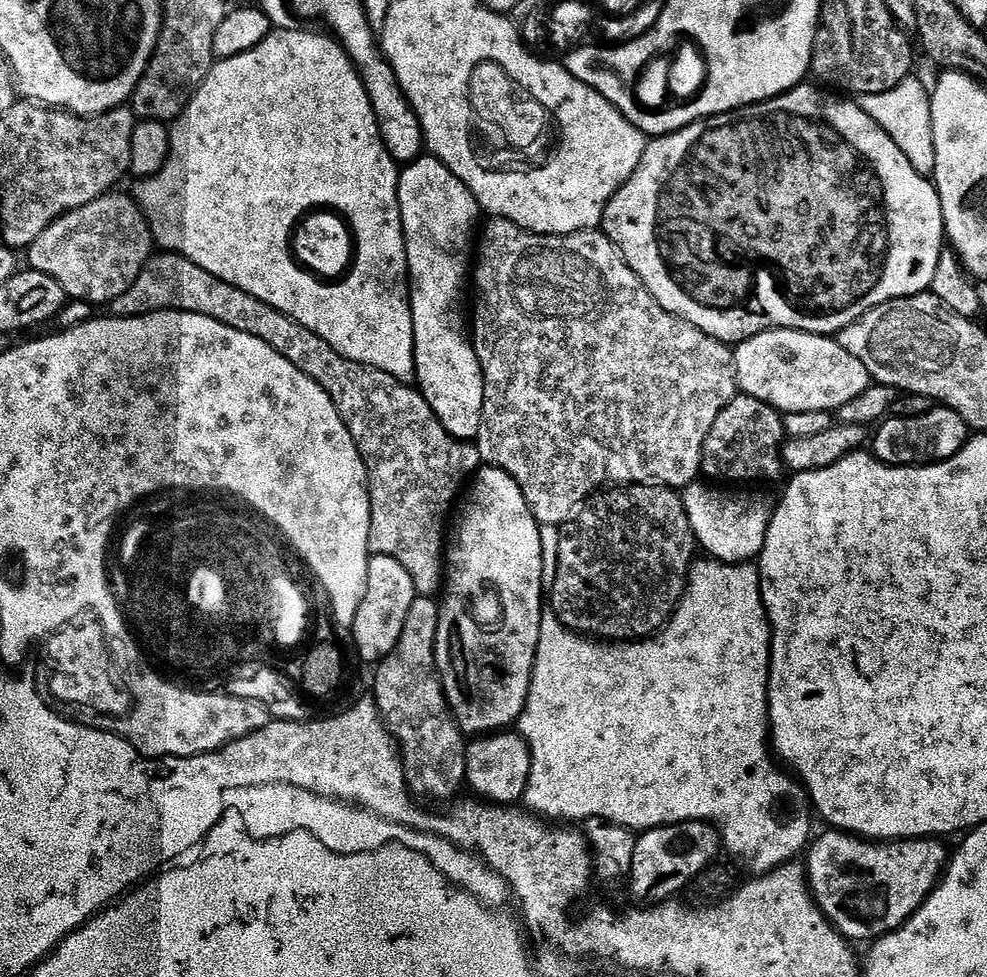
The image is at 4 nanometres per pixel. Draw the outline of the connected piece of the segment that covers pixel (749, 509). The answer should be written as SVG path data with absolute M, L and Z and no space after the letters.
M697 482L683 489L681 500L687 512L687 517L690 518L693 537L699 547L701 544L707 551L705 553L713 559L720 560L726 564L747 563L759 557L761 550L764 548L771 520L771 503L768 504L764 497L754 492L734 492L720 488L723 487L708 482Z

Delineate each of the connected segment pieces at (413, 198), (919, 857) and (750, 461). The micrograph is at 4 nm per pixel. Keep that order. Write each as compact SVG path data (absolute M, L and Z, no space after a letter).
M421 154L411 164L403 165L398 182L398 206L402 214L408 274L420 276L420 292L466 292L470 261L474 256L474 233L478 228L476 219L482 216L474 194L470 194L467 186L438 157Z
M824 831L806 849L806 879L820 912L849 942L872 942L905 924L932 893L946 864L943 843L936 838L877 842L851 832Z
M738 394L721 410L718 418L714 418L714 426L710 426L710 434L706 434L706 442L700 459L701 473L712 482L778 479L780 472L785 471L784 463L780 461L780 449L786 439L784 420L785 417L766 402L762 402L753 396Z

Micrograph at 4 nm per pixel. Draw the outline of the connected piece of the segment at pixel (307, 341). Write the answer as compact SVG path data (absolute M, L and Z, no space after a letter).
M161 251L153 255L142 274L134 278L134 286L130 286L126 294L118 294L118 298L112 300L110 312L113 316L193 312L214 318L214 322L222 322L222 326L242 330L242 334L262 338L266 346L274 346L282 358L298 366L302 374L318 382L318 386L330 394L356 444L382 444L382 426L400 428L400 432L416 432L416 444L454 444L460 441L444 429L442 422L438 422L434 410L430 410L430 402L426 402L419 387L403 384L398 378L377 368L347 360L338 354L338 350L322 342L314 330L306 330L302 322L294 322L294 318L274 310L274 306L266 306L266 302L246 294L246 290L238 290L238 286L230 286L222 282L222 278L214 278L214 274L202 270L202 266L194 266L194 262L174 252Z

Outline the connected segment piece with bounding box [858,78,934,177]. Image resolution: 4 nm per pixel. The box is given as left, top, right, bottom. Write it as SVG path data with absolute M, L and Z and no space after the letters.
M915 78L903 80L898 86L886 90L882 94L870 94L859 97L860 109L906 154L910 166L918 170L923 176L931 177L934 170L934 142L932 141L932 123L930 122L930 92L923 88Z

